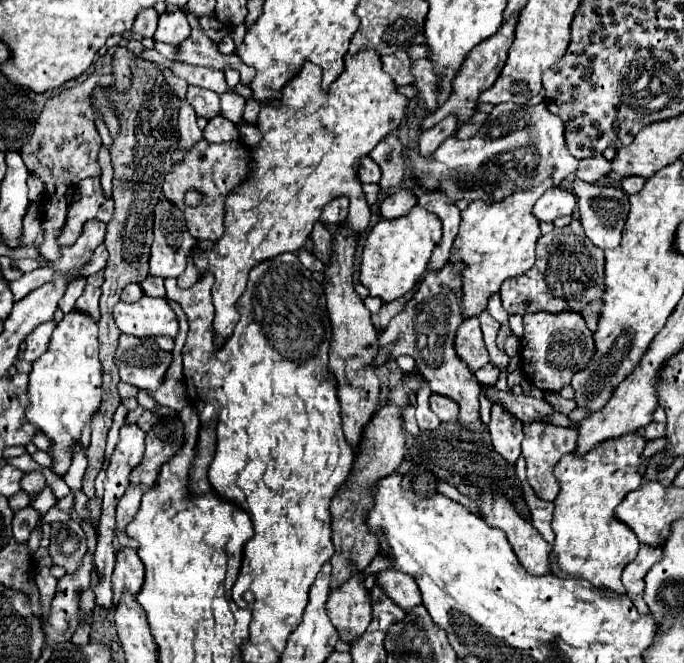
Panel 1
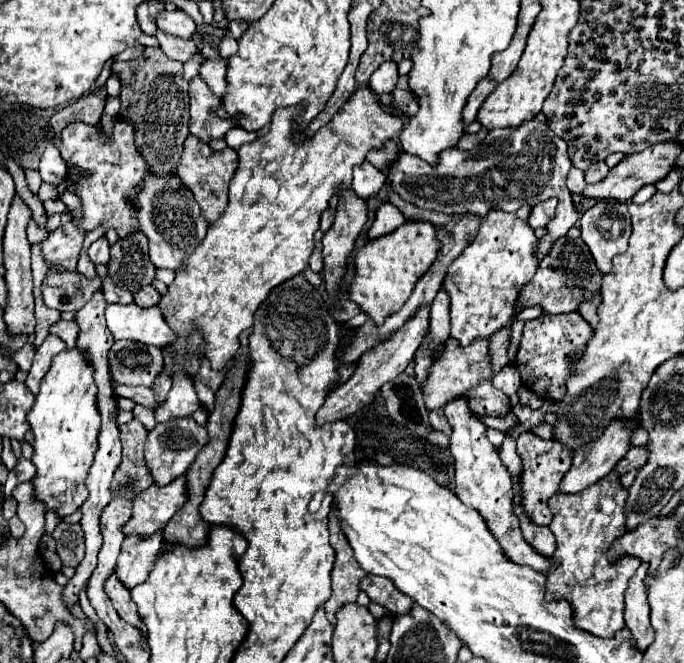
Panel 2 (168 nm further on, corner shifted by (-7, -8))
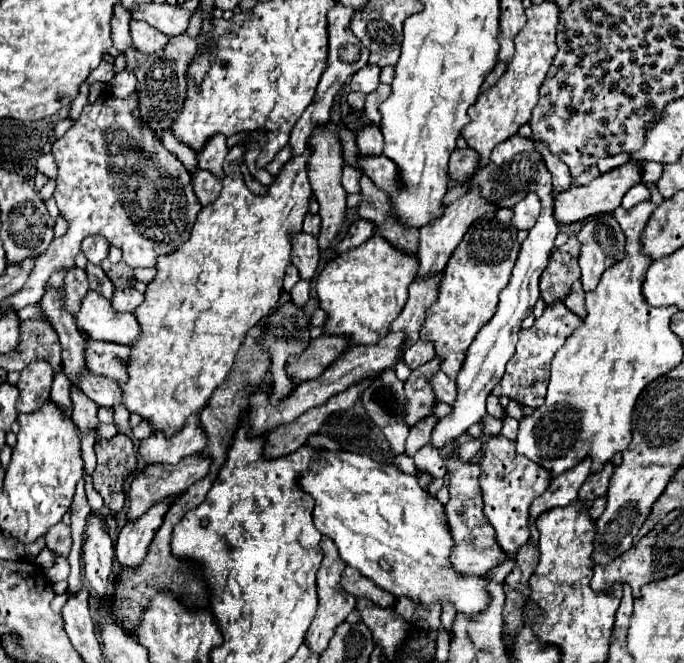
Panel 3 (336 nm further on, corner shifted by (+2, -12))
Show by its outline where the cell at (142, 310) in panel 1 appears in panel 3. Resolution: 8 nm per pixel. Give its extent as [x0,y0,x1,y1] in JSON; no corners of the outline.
[75,292,141,344]

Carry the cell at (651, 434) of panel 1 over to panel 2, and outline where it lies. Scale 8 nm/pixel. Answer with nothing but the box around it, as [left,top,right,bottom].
[614,446,648,474]

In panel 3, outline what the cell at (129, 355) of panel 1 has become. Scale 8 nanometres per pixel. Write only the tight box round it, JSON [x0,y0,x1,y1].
[85,340,131,384]

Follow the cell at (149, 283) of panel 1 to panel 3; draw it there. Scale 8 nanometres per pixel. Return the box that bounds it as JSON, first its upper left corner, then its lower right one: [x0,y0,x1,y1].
[111,288,143,312]

